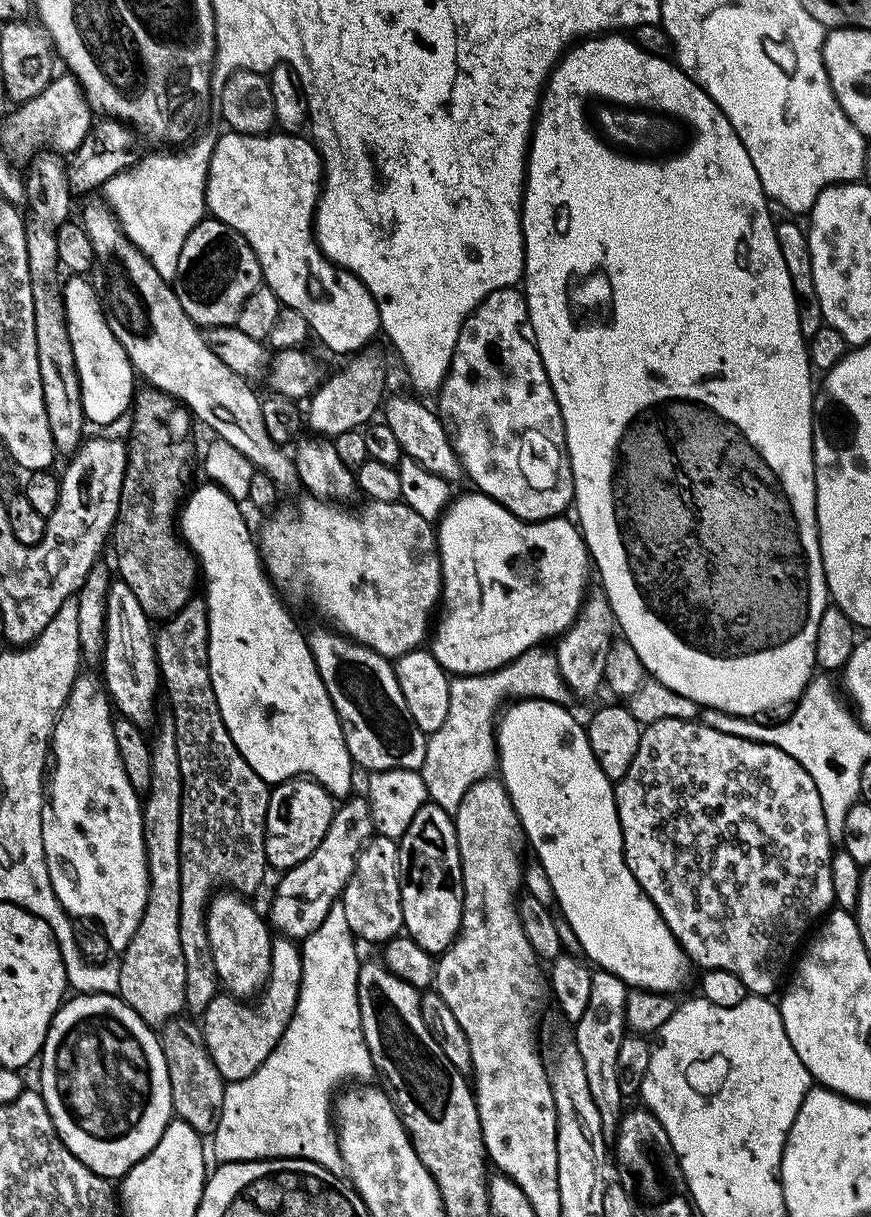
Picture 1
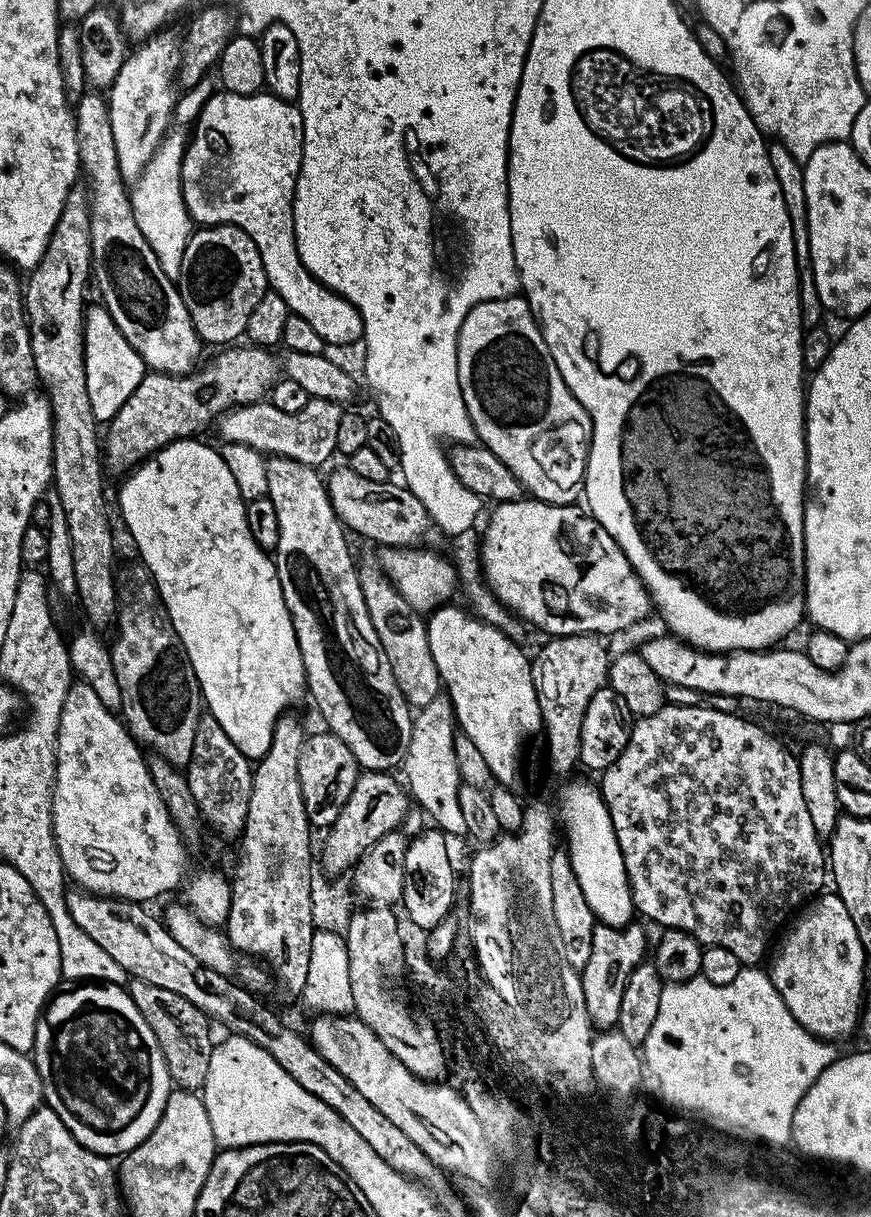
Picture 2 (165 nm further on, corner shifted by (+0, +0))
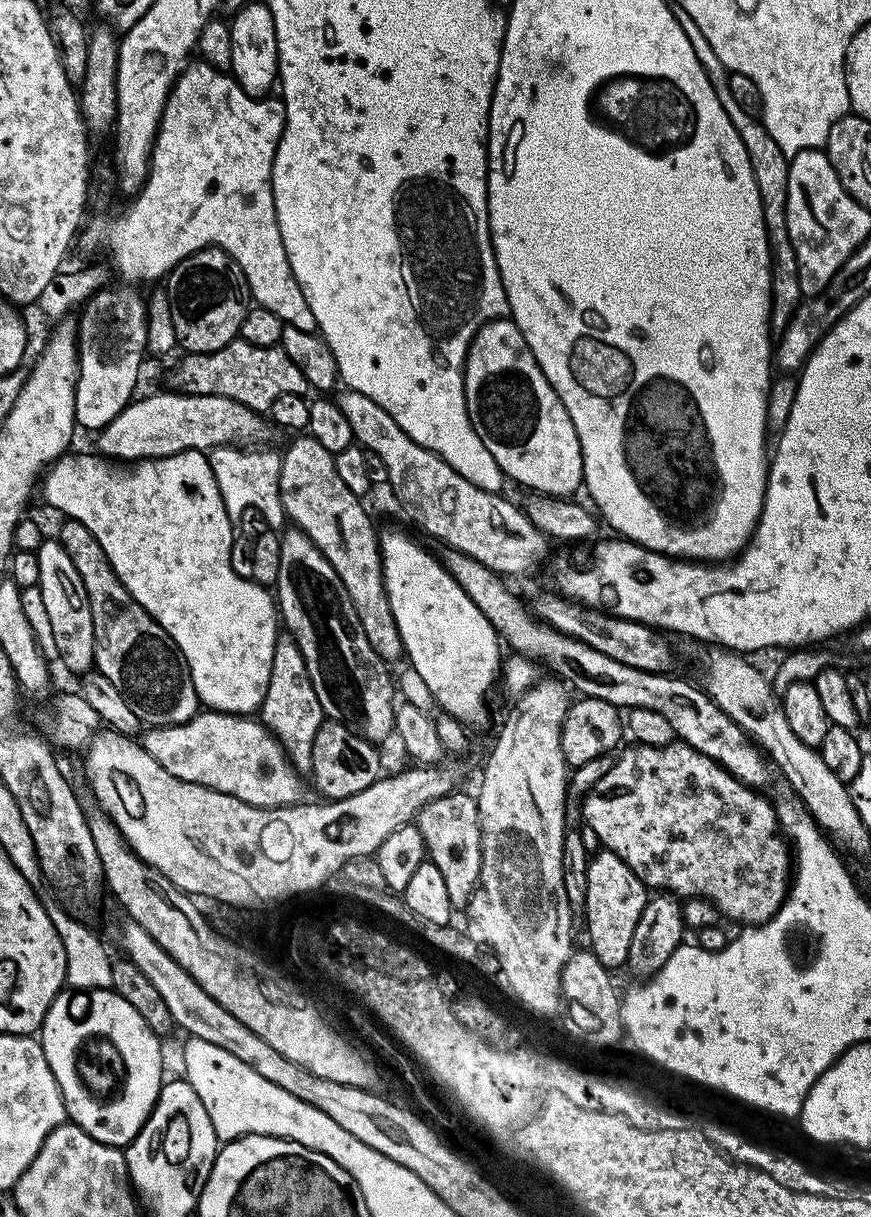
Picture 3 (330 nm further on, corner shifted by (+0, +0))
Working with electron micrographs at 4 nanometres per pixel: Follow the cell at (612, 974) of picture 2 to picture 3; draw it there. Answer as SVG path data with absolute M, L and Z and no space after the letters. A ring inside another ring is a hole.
M607 850L593 855L588 861L588 882L582 905L584 920L588 923L588 936L592 939L590 949L598 962L606 969L624 968L630 954L630 942L634 938L634 926L638 926L638 918L642 918L642 910L646 910L650 899L650 890L618 858L618 854Z

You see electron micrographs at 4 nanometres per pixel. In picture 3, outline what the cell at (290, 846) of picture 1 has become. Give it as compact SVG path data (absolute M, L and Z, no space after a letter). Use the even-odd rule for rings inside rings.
M324 719L318 728L318 735L314 738L314 754L310 775L316 783L325 801L350 798L350 794L358 794L366 790L382 775L380 756L377 745L371 744L366 738L354 734L342 722Z

